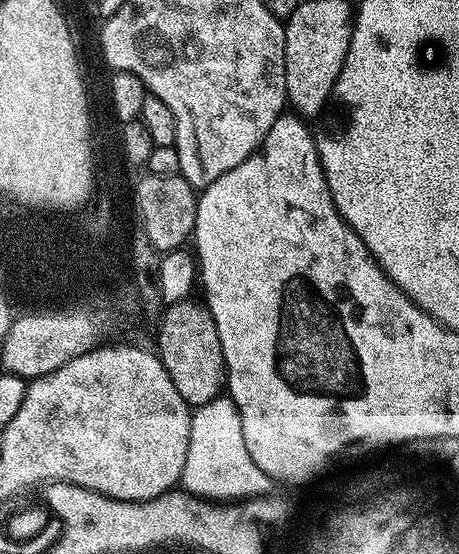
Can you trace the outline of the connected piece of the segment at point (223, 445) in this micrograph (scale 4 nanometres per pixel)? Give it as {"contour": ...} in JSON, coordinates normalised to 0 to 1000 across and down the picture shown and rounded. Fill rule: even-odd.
{"contour":[[[497,713],[471,715],[460,726],[427,731],[418,738],[407,834],[399,834],[392,879],[414,895],[431,895],[453,906],[532,906],[597,886],[597,868],[582,856],[573,856],[564,841],[556,841],[556,827],[547,827],[547,818],[538,812],[538,798],[529,798],[529,762],[521,755],[512,726]]]}

